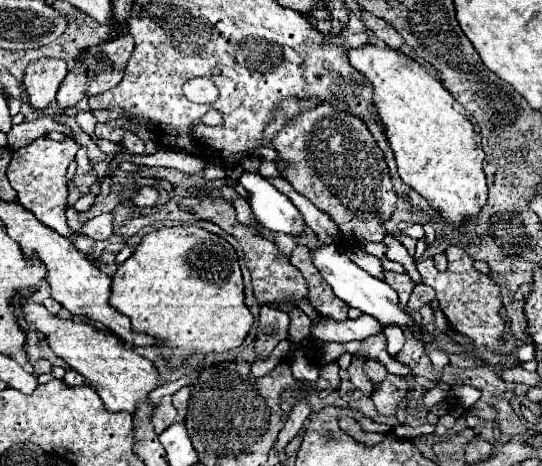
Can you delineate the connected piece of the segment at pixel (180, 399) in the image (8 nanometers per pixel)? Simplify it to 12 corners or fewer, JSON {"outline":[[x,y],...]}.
{"outline":[[189,387],[173,395],[173,406],[183,420],[188,412]]}

